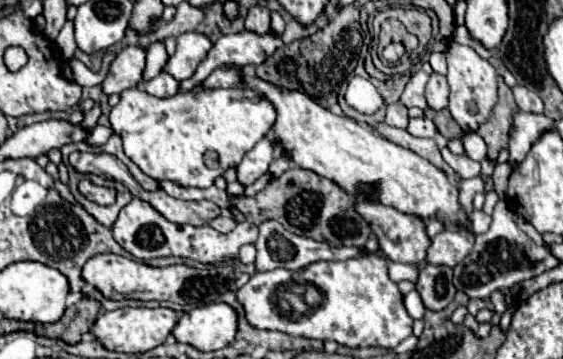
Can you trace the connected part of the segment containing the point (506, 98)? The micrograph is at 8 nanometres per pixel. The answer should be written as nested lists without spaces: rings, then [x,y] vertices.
[[[498,77],[498,103],[492,109],[492,115],[486,123],[478,127],[478,135],[488,145],[488,159],[496,161],[500,149],[508,147],[508,131],[512,127],[512,109],[518,109],[512,97],[510,87],[504,83],[502,77]]]

